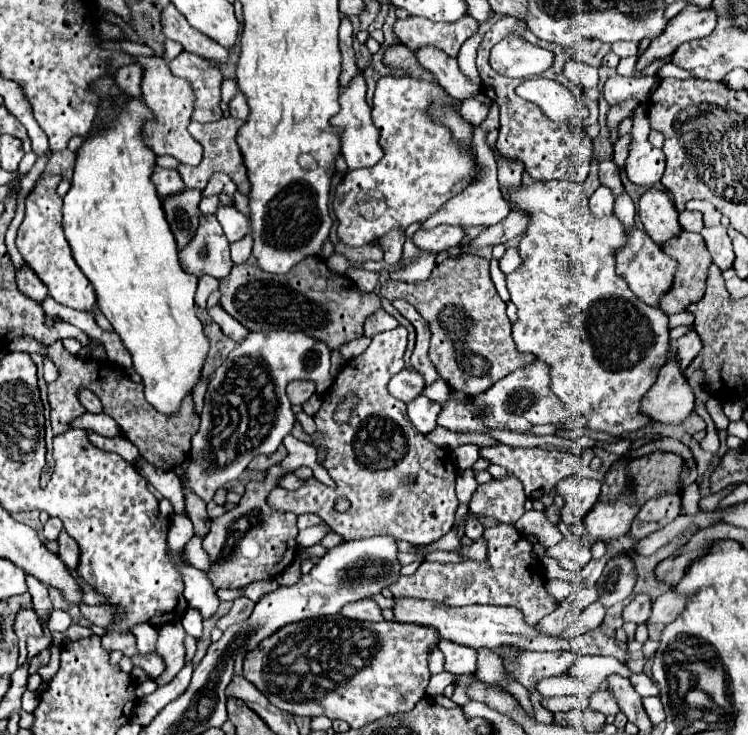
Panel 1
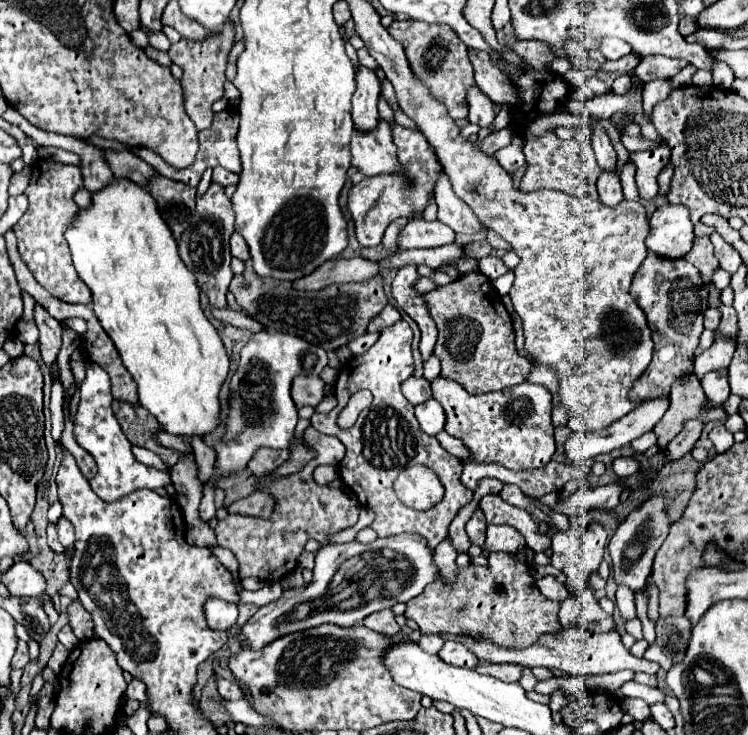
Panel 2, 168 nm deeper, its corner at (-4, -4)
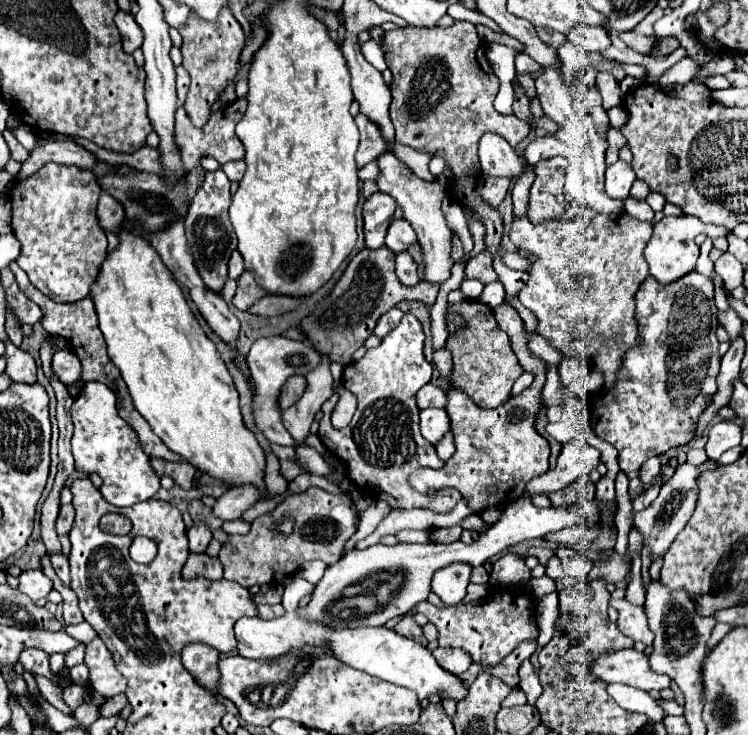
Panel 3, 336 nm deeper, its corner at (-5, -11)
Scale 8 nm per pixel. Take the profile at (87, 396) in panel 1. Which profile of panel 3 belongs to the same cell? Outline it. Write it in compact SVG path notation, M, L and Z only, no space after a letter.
M87 381L71 407L73 431L73 457L77 471L97 473L103 479L101 495L115 507L129 507L139 501L151 499L159 491L159 477L151 469L149 457L143 453L135 431L117 415L115 393L99 383Z

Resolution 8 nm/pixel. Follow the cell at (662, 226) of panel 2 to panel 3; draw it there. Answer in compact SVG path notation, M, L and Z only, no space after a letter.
M679 215L679 217L663 217L655 227L653 227L653 237L649 239L645 247L645 259L649 263L649 273L659 281L659 283L671 283L689 271L695 269L695 261L699 257L699 247L695 245L695 237L704 233L711 239L727 236L732 230L723 226L704 224L693 217L693 215Z

